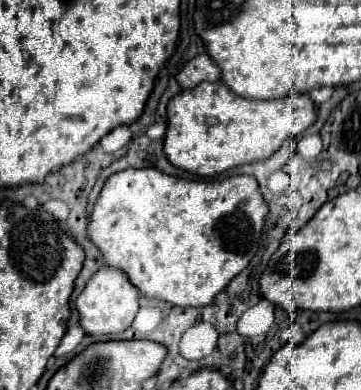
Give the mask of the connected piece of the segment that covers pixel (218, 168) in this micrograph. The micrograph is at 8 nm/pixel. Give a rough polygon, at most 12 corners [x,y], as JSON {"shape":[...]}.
{"shape":[[222,81],[170,99],[164,155],[212,177],[268,159],[314,121],[308,95]]}

